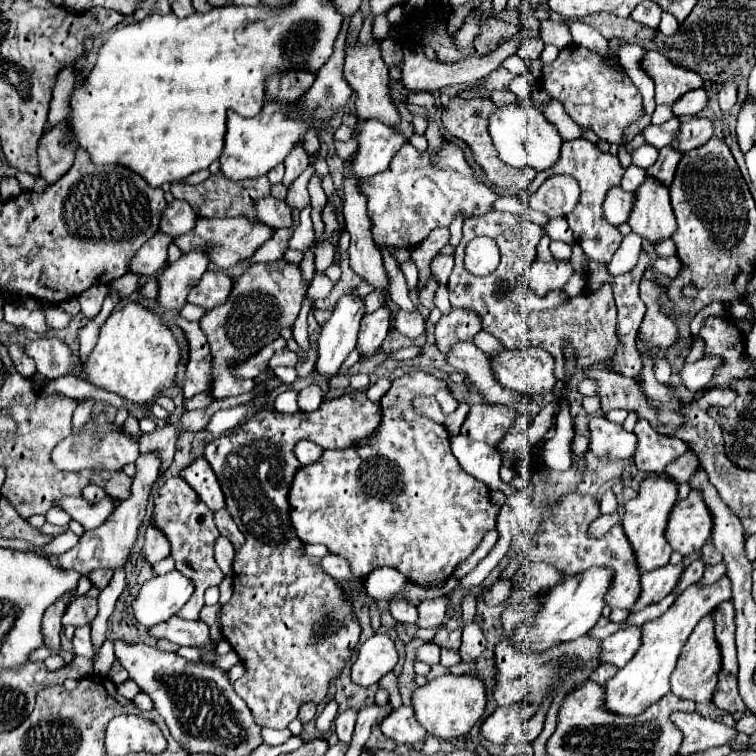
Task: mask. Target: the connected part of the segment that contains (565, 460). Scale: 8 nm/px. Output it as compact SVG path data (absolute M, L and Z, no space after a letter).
M562 394L562 400L564 402L560 402L560 410L556 414L556 434L552 440L544 442L544 464L552 470L568 470L572 466L570 442L574 438L574 428L566 394Z

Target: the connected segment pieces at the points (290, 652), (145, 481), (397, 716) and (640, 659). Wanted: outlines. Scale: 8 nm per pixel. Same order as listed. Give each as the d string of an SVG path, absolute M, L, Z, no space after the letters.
M350 392L324 400L324 404L312 414L282 414L278 410L262 408L246 418L246 422L228 436L220 436L218 440L206 444L204 458L210 462L222 486L226 510L232 514L246 538L234 558L234 594L220 610L220 624L222 636L246 666L244 676L233 683L234 690L248 704L260 726L286 728L298 716L302 704L320 704L328 694L330 680L338 678L344 664L350 660L362 630L358 618L348 616L348 608L344 608L344 592L340 592L340 582L332 580L326 572L320 572L320 566L310 562L304 552L304 542L298 540L292 522L288 520L288 488L292 486L294 474L300 468L298 460L294 458L294 446L300 440L310 440L322 448L348 448L354 442L370 438L380 420L380 404L368 400L364 392Z
M156 452L140 454L138 460L136 460L136 474L132 478L128 500L124 500L116 508L116 512L100 528L84 532L84 536L78 540L78 544L72 550L68 550L62 556L56 556L58 562L64 568L72 568L72 570L76 570L80 574L88 574L88 572L92 572L96 568L112 568L112 570L122 568L126 564L126 560L128 560L132 544L136 542L138 528L140 528L140 524L142 524L142 520L146 516L146 508L148 508L152 488L160 478L160 466L162 466L162 462L160 462L160 456Z
M400 706L396 712L392 712L390 716L386 716L380 722L380 730L386 738L394 740L396 744L418 744L424 740L426 732L424 728L418 724L412 706Z
M720 578L712 586L692 584L674 600L674 604L660 618L646 622L642 626L642 642L640 642L636 656L602 684L604 686L604 708L618 716L638 716L640 712L644 712L644 708L652 706L666 692L670 692L670 674L676 668L676 660L690 632L720 602L730 600L732 598L730 592L732 592L732 582L728 578Z

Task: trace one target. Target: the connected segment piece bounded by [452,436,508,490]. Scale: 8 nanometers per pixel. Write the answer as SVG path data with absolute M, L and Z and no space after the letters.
M454 436L452 438L452 452L460 466L480 482L484 482L490 490L506 490L508 484L504 484L498 476L498 470L502 466L502 456L498 448L492 448L488 444L472 442L466 436Z

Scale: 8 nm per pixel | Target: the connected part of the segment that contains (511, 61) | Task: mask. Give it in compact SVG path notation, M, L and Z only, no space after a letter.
M517 54L508 57L500 66L506 69L513 69L513 73L516 75L529 73L526 64L524 64L524 61Z

